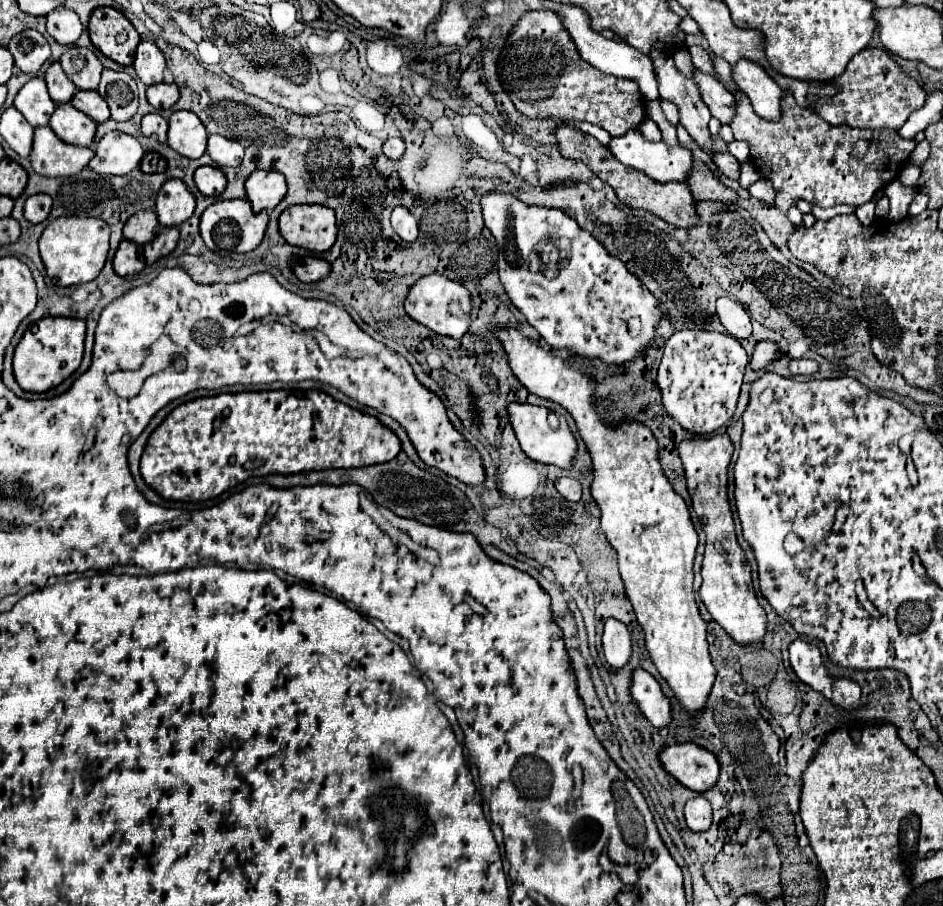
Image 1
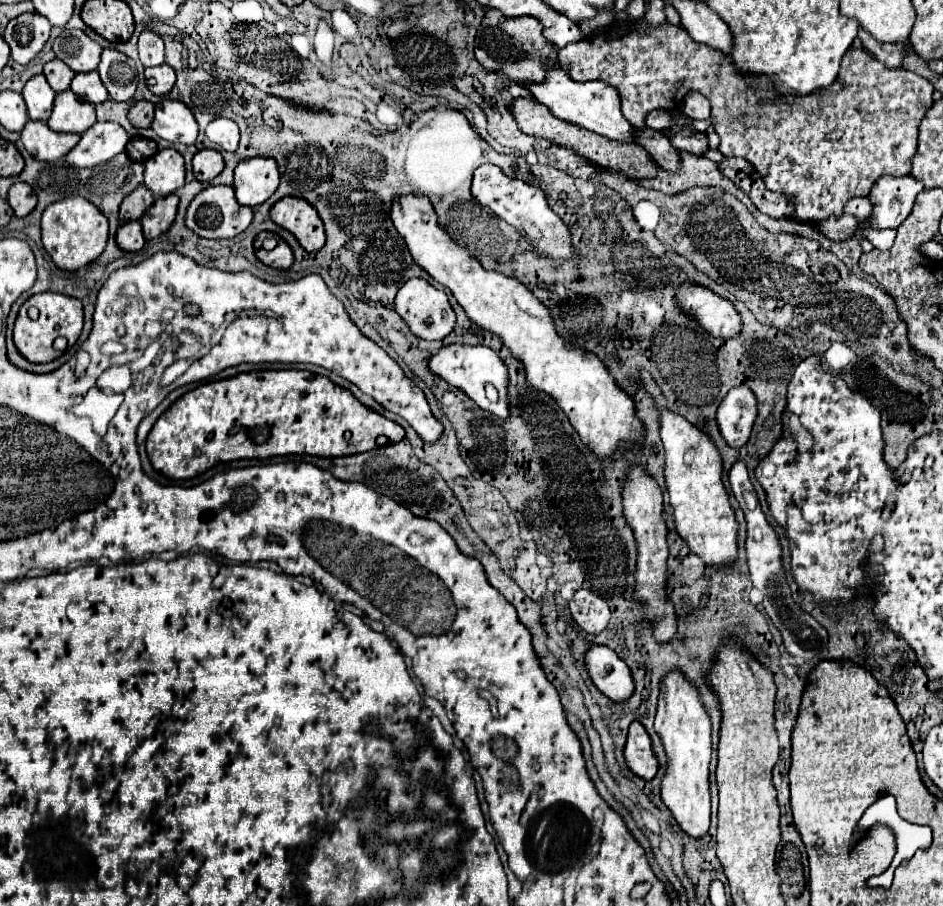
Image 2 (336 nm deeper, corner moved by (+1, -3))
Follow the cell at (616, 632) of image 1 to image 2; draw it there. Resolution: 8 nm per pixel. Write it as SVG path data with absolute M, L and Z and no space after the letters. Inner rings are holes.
M578 589L570 599L568 607L578 627L582 627L590 635L602 633L610 621L610 607L606 605L604 599L592 599L578 605L578 597L598 597L598 595L594 595L588 589Z

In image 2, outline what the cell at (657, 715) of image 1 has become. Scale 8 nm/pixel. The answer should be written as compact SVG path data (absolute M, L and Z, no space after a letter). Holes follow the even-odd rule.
M592 647L586 667L594 685L612 701L628 701L634 695L634 679L628 665L610 647Z

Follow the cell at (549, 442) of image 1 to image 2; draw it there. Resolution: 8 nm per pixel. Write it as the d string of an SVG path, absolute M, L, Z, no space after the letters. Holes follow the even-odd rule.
M448 345L442 347L430 359L430 369L438 377L442 377L452 387L464 391L480 409L490 411L492 415L500 417L502 421L510 419L510 405L508 405L508 369L500 361L500 357L484 347L484 345Z

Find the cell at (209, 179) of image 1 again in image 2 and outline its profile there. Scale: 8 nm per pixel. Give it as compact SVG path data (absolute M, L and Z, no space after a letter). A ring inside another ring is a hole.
M202 149L194 155L194 175L200 183L208 183L214 177L218 177L224 169L224 159L220 151L214 149Z

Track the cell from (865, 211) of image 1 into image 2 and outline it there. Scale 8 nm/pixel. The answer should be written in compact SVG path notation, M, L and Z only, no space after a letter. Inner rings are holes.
M912 175L906 177L880 177L870 191L874 211L870 215L878 229L898 227L912 211L912 205L922 191L922 183Z

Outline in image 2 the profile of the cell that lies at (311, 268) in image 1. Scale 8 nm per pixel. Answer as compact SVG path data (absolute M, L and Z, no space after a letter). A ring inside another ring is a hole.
M278 239L278 245L276 245L272 251L266 251L266 249L258 247L258 249L256 249L256 257L258 257L264 265L274 267L274 269L288 269L288 267L292 267L292 263L294 263L294 253L292 253L292 249L288 247L288 243L282 241L282 239Z

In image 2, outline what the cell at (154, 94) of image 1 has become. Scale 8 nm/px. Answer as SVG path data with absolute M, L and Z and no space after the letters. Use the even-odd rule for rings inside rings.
M160 65L160 67L150 67L144 71L146 75L146 85L154 95L166 95L174 83L176 83L176 73L170 65Z

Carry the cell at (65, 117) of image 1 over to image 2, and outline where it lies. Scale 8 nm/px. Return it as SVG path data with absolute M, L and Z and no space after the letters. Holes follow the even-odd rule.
M72 91L56 95L54 111L48 119L48 127L60 133L84 133L96 123L94 105L80 101Z

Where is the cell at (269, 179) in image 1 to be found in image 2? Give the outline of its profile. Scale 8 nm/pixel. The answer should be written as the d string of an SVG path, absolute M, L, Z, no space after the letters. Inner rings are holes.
M252 157L238 163L234 171L234 191L240 205L262 205L280 185L278 165L270 157Z

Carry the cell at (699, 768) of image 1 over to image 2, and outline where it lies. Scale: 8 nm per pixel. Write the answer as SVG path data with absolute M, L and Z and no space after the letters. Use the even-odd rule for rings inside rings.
M634 721L630 725L624 757L626 757L628 767L638 777L642 777L646 781L654 779L656 773L658 773L658 769L660 769L660 763L658 763L658 759L654 755L654 749L652 749L650 735L648 735L648 731L644 729L644 725L640 721Z

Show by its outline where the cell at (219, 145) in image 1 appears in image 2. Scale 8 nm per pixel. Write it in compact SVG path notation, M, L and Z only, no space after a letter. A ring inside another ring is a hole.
M216 119L206 127L206 137L220 149L234 153L238 149L238 125L230 119Z

